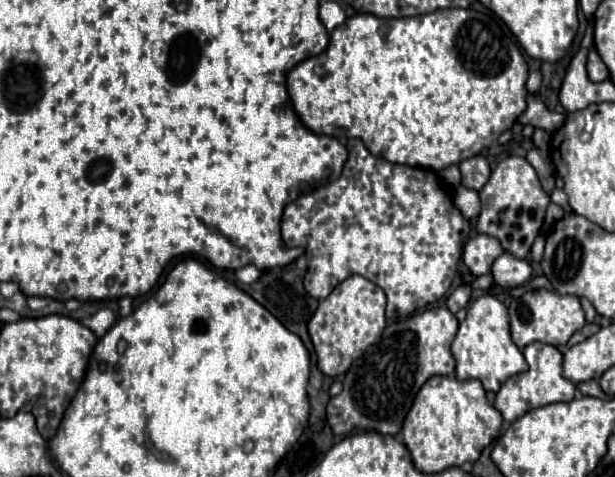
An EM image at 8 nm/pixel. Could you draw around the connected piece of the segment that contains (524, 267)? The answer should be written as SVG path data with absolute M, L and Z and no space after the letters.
M501 254L491 266L491 276L501 288L521 286L531 278L531 264L527 260L515 260L513 256Z

